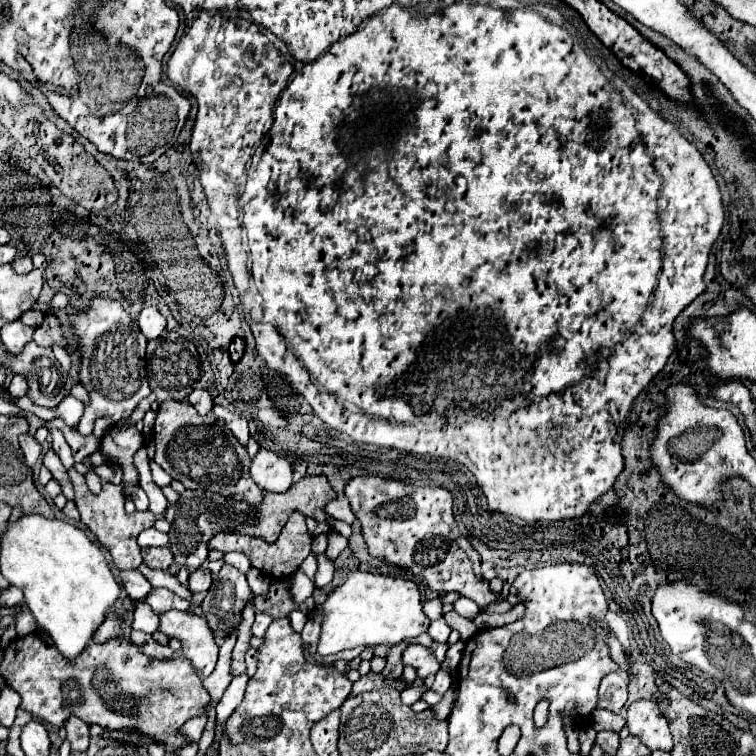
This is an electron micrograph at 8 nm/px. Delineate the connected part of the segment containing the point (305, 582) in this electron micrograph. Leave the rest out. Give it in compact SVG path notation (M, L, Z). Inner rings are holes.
M301 569L293 574L293 583L290 588L293 599L297 604L303 603L310 597L315 589L314 582L308 578Z

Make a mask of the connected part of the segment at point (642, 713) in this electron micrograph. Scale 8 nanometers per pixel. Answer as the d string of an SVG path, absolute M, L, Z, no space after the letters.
M637 700L627 708L627 726L631 734L639 736L641 742L651 750L671 750L673 738L669 732L667 718L653 700Z

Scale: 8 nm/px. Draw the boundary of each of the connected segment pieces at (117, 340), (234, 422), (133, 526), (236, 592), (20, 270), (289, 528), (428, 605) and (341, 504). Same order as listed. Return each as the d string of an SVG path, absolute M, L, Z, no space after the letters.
M95 294L81 314L69 316L79 350L79 380L89 392L89 404L85 404L85 412L77 424L77 430L85 436L93 432L93 422L97 418L107 416L113 422L129 418L135 406L151 394L145 372L147 338L143 338L135 322L137 320L121 306L121 302L101 294Z
M213 406L213 414L215 414L217 418L223 418L225 424L227 424L227 428L235 434L235 438L237 438L243 446L247 446L249 426L247 426L247 420L245 420L245 418L241 418L241 416L235 414L235 412L229 412L229 410L223 408L223 406Z
M75 468L69 470L69 478L73 482L75 488L75 504L79 514L81 514L81 522L95 534L95 538L109 548L113 562L119 570L133 570L137 568L143 560L141 560L141 548L137 544L137 536L139 532L151 528L157 522L157 514L145 510L145 512L133 512L127 514L123 508L123 488L115 486L115 484L103 484L103 490L99 496L93 496L85 484L85 476L79 474Z
M225 564L221 572L213 578L213 586L203 600L203 612L207 614L207 624L211 626L217 642L221 644L227 634L241 622L241 610L253 596L245 574L241 574L231 564Z
M19 256L19 258L15 258L15 262L13 262L11 266L13 266L13 270L15 270L17 274L29 274L29 272L33 270L33 262L31 262L29 256Z
M293 512L279 536L279 540L275 544L267 544L261 538L253 538L253 536L241 536L241 534L217 534L213 538L213 542L209 542L211 550L221 550L221 552L243 552L249 556L251 564L255 568L259 568L263 574L267 576L275 576L275 580L283 580L289 578L299 566L301 562L311 554L311 534L307 532L305 526L305 516L299 512Z
M439 598L429 600L429 602L425 602L425 606L423 606L423 612L427 614L429 620L441 618L441 610L443 610L443 606L441 606L441 600L439 600Z
M344 493L338 494L335 500L331 500L331 502L325 506L325 512L327 512L329 516L333 516L333 518L345 520L347 524L353 524L353 520L355 520L355 515Z

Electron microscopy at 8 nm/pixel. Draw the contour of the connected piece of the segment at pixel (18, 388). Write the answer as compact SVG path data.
M13 376L13 380L11 380L7 390L9 390L9 394L13 398L23 398L27 394L27 380L23 376Z

